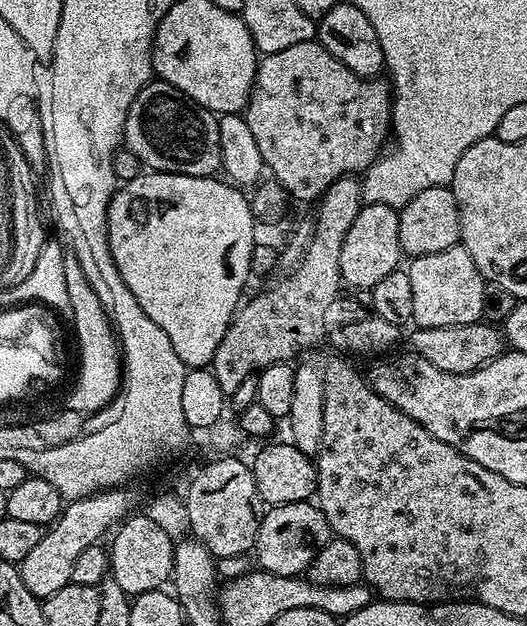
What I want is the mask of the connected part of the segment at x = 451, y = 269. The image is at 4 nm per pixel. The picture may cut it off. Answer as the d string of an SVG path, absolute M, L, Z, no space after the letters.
M457 244L446 248L446 252L430 252L430 256L418 256L417 258L413 258L407 263L406 269L410 276L410 285L412 285L414 295L412 322L415 323L416 326L421 326L422 328L442 328L442 324L470 324L471 322L481 321L484 312L484 287L486 283L483 276L478 272L474 260L470 260L470 252L466 252L463 245Z

